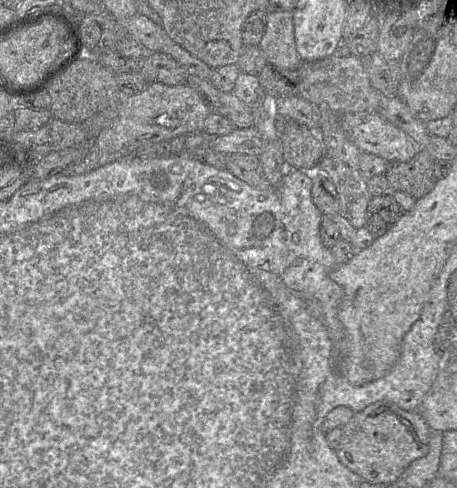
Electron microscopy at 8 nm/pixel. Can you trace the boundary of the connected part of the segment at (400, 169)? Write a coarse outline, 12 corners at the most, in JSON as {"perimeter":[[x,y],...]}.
{"perimeter":[[420,148],[408,162],[387,162],[389,189],[415,199],[440,180],[435,158]]}

